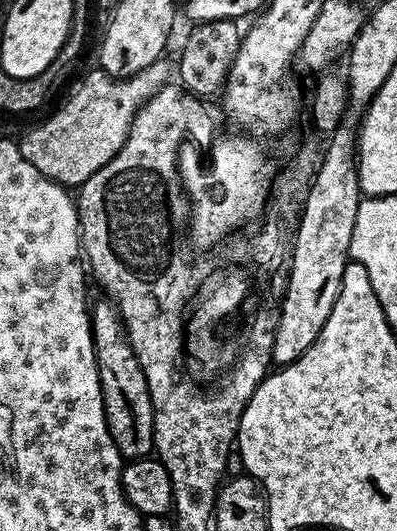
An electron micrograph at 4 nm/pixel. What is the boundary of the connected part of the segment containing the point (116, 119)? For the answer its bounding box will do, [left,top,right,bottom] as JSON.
[17,59,173,187]

